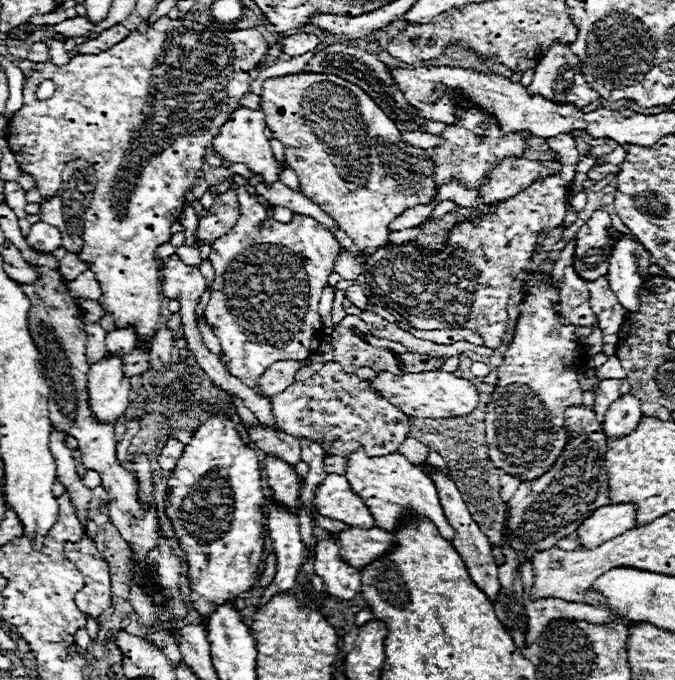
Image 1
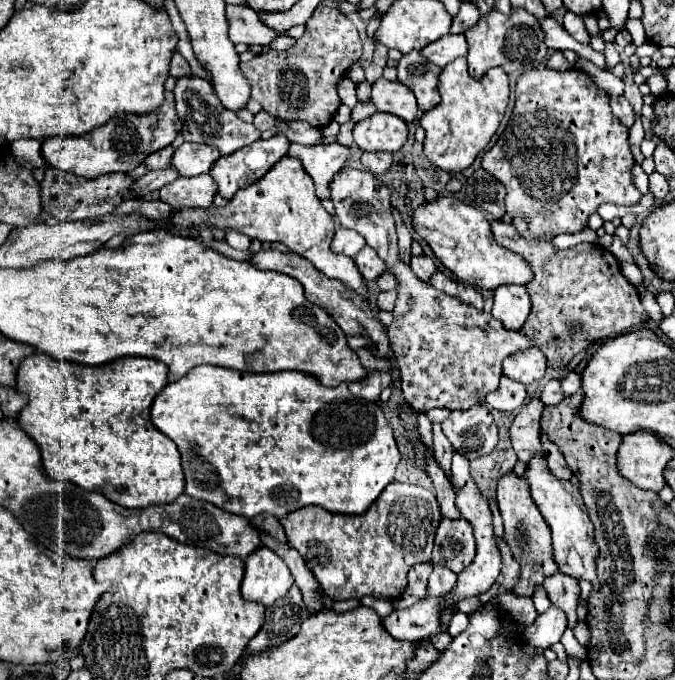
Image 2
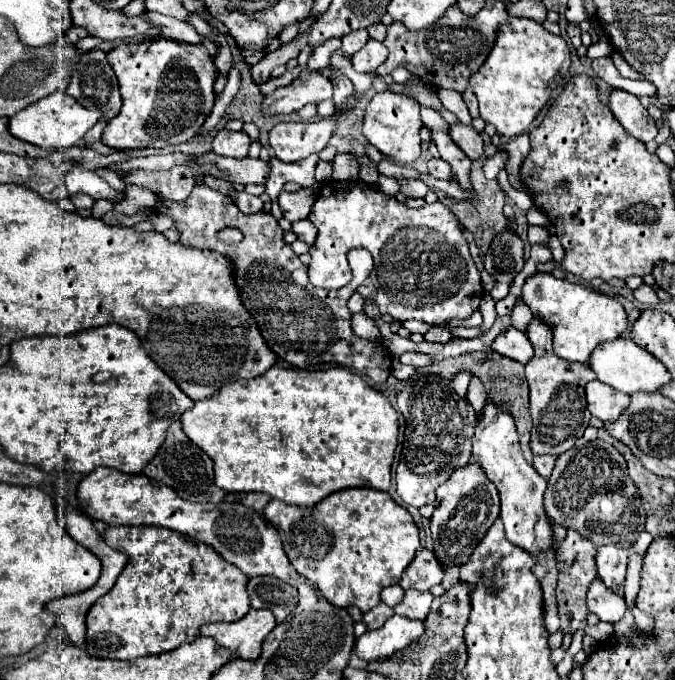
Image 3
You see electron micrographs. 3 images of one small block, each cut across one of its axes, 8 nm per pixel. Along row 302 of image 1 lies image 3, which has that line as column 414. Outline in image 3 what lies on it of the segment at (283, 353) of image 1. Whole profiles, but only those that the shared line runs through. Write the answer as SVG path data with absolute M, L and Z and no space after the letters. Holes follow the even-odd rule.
M330 180L320 187L310 221L318 230L314 246L310 248L310 264L308 264L308 278L310 284L316 288L338 290L352 280L352 272L346 260L346 252L350 248L366 248L374 256L374 270L364 282L364 290L358 290L364 298L372 298L382 314L390 314L396 320L422 320L432 326L448 324L450 320L466 320L478 310L482 300L482 282L480 272L470 256L468 242L462 236L462 226L456 214L444 206L442 202L426 204L422 208L408 208L404 202L398 202L394 196L384 194L374 184L358 182L358 180L337 181Z

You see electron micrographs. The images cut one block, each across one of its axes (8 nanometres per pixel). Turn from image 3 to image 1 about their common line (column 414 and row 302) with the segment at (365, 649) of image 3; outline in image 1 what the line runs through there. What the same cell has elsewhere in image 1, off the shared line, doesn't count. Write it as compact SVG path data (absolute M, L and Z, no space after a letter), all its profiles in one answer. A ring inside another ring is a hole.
M618 232L608 258L606 278L610 282L610 290L628 312L636 312L640 306L638 290L644 272L650 268L650 258L650 252L638 240Z

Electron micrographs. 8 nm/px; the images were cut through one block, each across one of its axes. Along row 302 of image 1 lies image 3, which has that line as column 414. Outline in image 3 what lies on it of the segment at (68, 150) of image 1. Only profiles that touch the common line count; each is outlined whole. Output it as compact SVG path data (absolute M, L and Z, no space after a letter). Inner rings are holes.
M386 90L370 100L364 116L362 134L384 156L392 158L398 164L412 164L420 156L420 128L422 128L420 104L414 98Z

